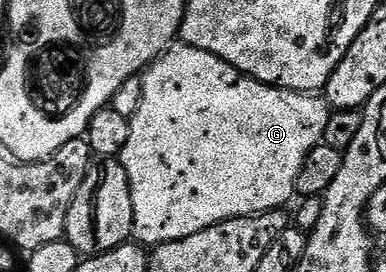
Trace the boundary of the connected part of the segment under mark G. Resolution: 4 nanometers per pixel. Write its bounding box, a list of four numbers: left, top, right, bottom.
[119,41,330,249]

